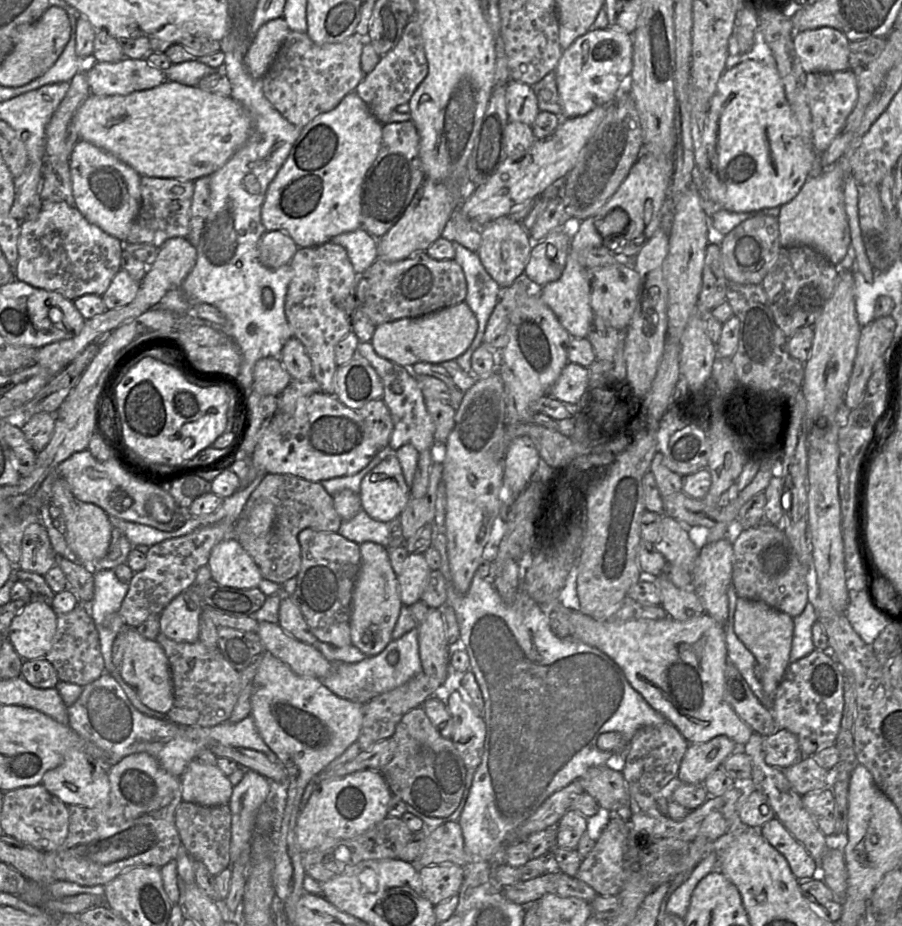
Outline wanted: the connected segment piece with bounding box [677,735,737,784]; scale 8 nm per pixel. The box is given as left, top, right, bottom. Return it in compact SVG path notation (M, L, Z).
M724 735L704 743L689 744L680 764L677 780L689 784L703 783L736 750L737 745Z

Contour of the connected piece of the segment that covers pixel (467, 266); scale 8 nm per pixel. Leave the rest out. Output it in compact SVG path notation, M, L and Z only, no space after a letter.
M453 243L454 260L461 266L467 284L464 302L470 307L478 322L477 333L469 348L455 361L466 373L472 373L471 356L483 343L488 320L502 293L502 288L486 272L478 253L459 243Z

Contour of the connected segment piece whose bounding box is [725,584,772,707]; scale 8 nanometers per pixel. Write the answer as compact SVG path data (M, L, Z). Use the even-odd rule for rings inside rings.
M731 584L727 591L728 596L728 619L725 624L726 635L726 649L728 661L733 664L740 674L743 676L755 696L764 704L769 707L772 703L772 697L766 696L762 683L756 679L753 674L753 668L756 663L754 655L745 647L741 640L734 632L734 613L736 609L737 592Z

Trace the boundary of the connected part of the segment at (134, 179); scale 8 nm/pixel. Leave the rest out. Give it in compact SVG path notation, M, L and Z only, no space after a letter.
M79 139L69 158L74 207L92 224L124 241L141 206L141 175L114 155Z

